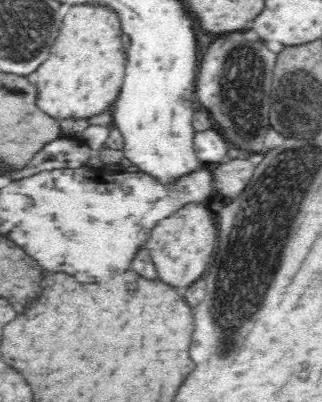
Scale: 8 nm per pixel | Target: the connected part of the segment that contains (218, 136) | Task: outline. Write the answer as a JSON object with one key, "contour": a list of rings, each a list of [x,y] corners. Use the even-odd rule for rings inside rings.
{"contour":[[[216,127],[200,132],[194,132],[193,146],[196,155],[202,163],[214,166],[228,161],[230,143]]]}

